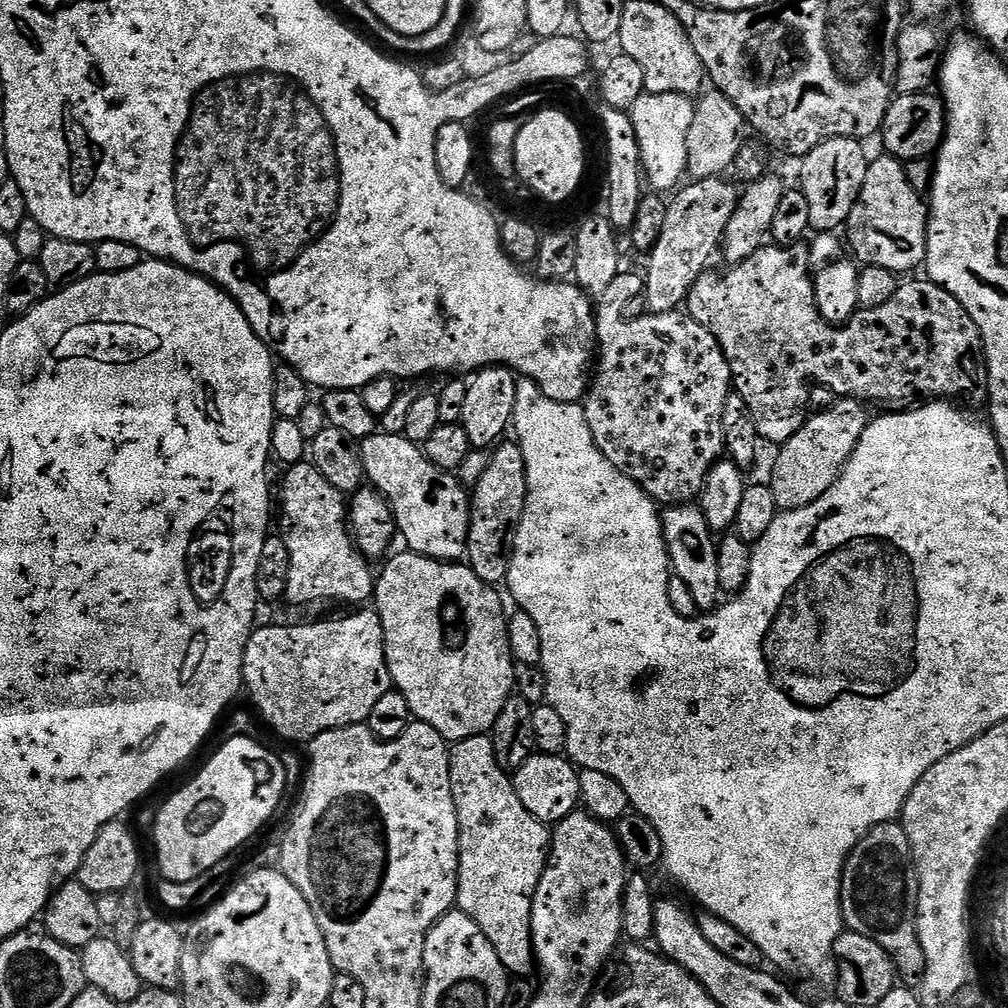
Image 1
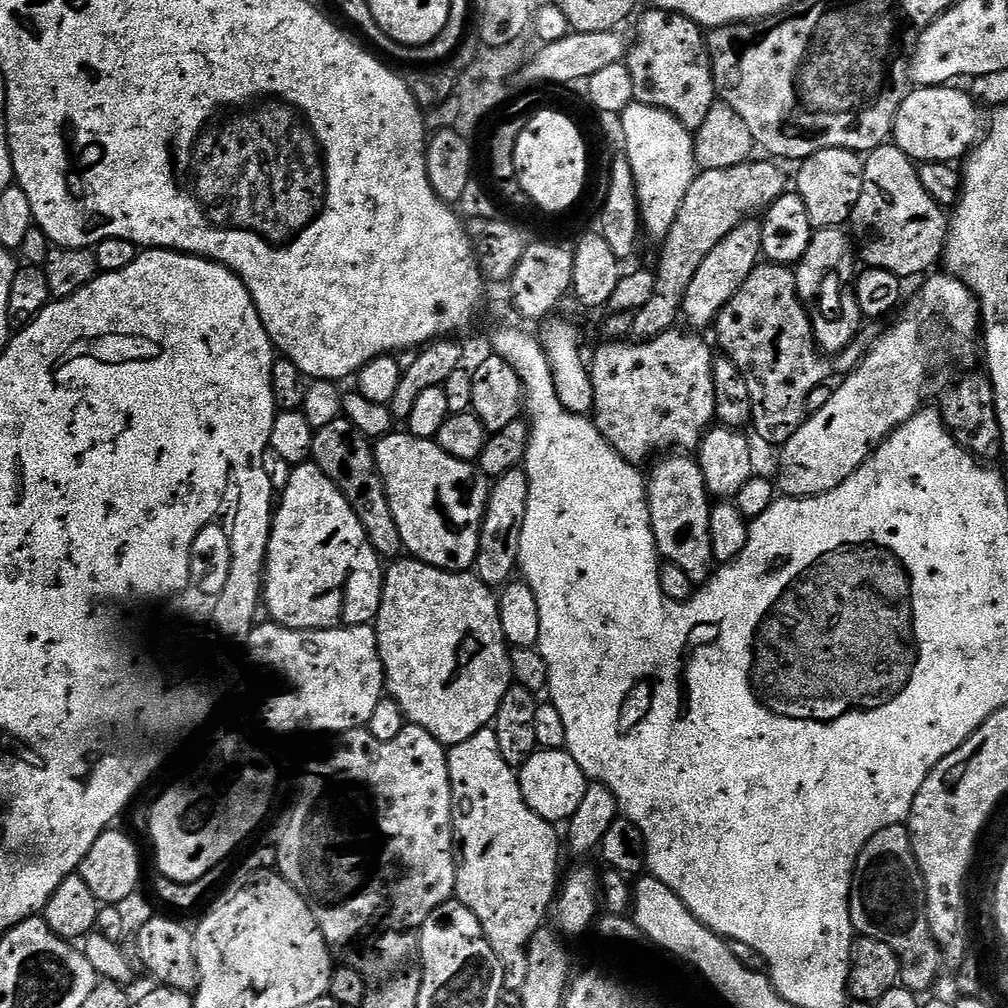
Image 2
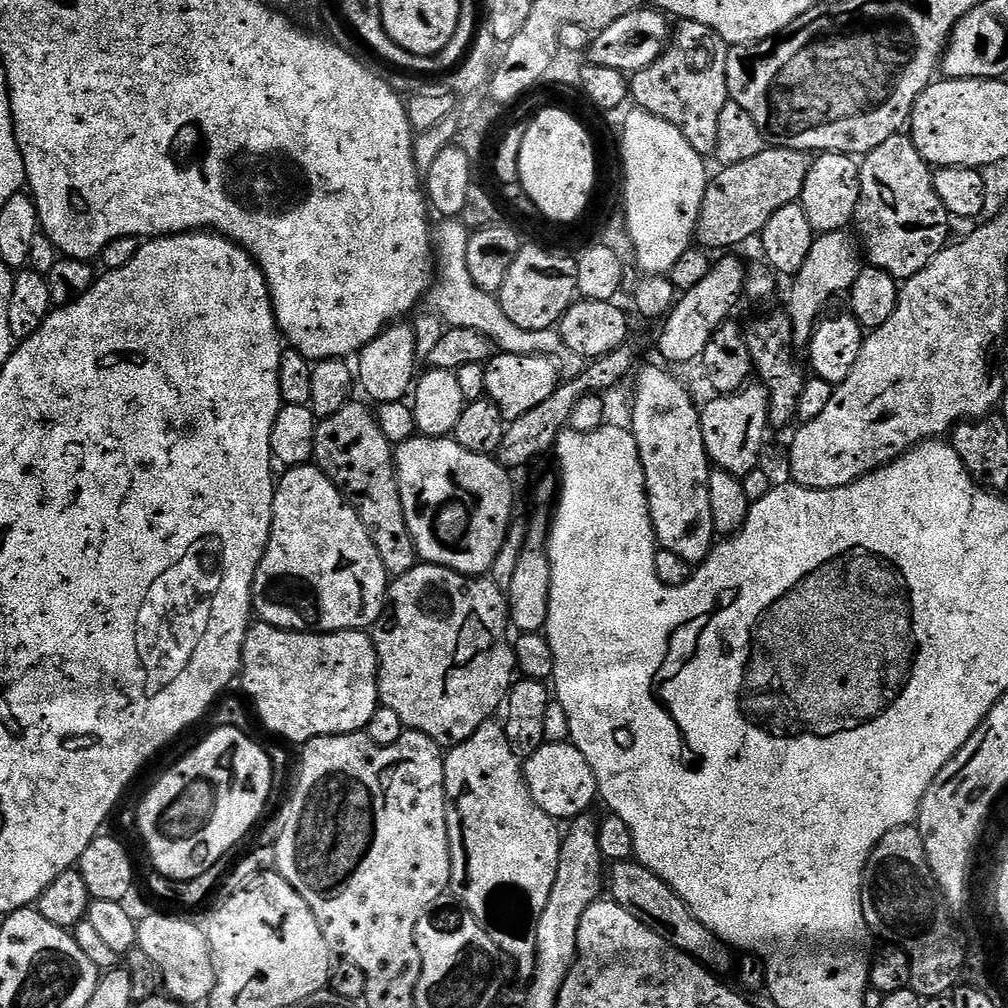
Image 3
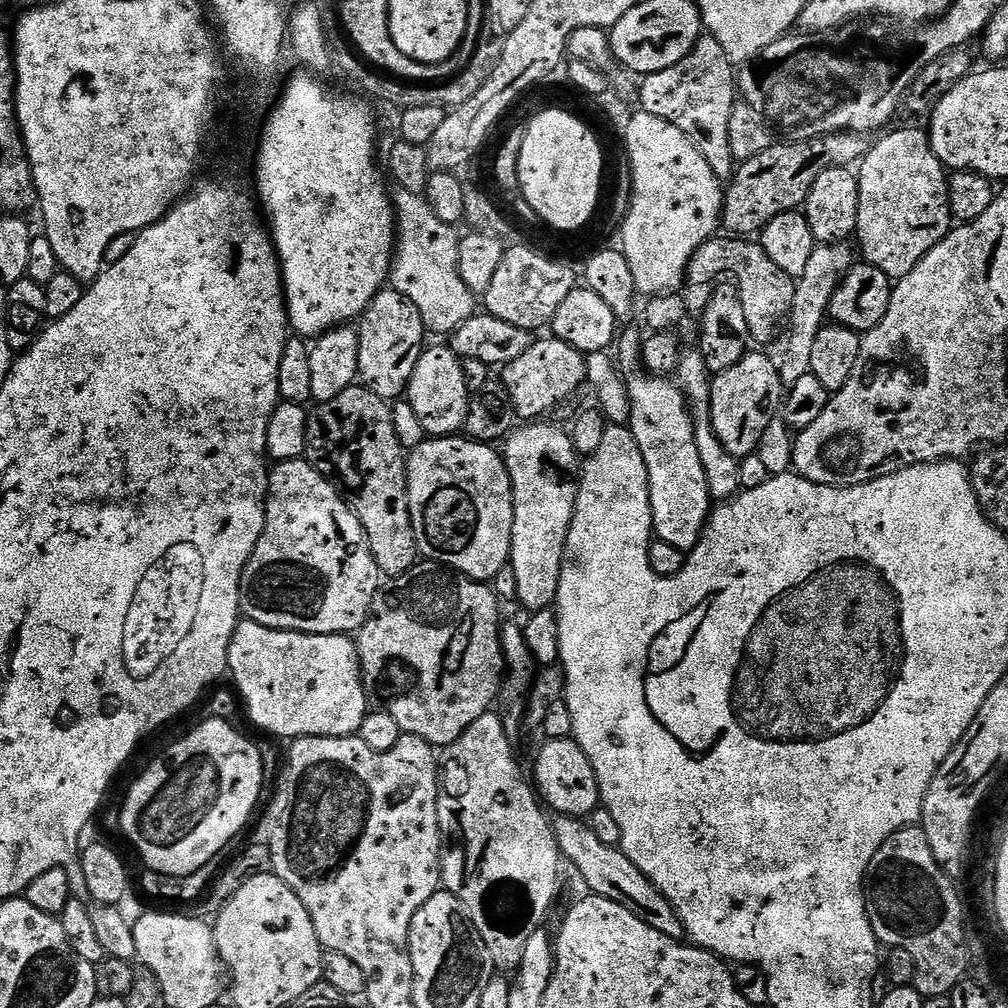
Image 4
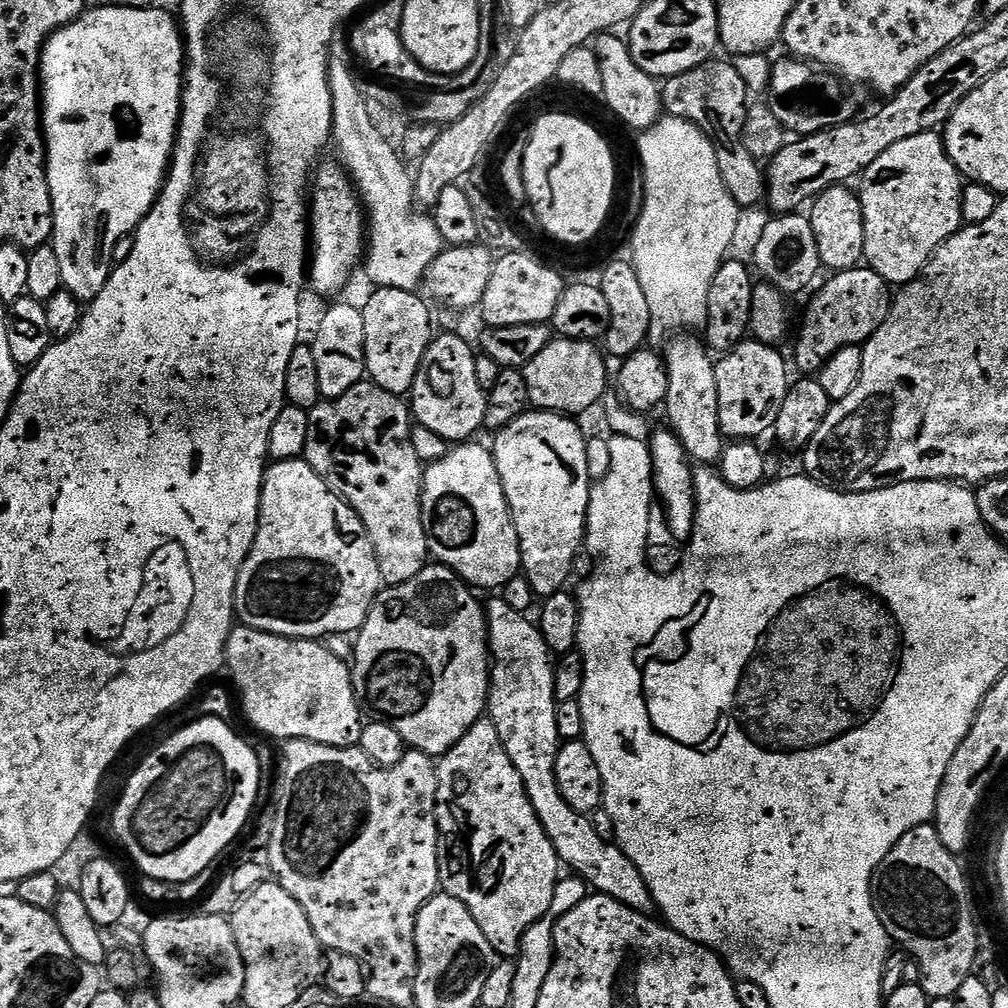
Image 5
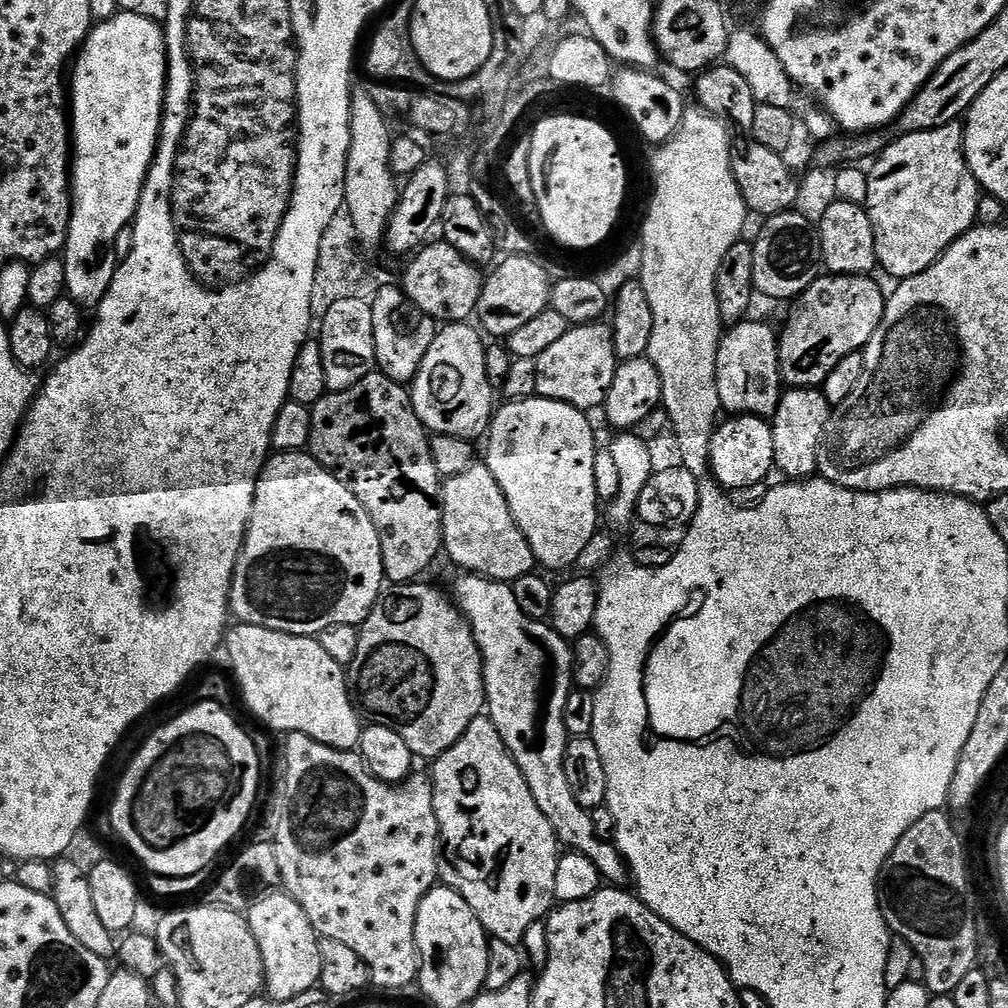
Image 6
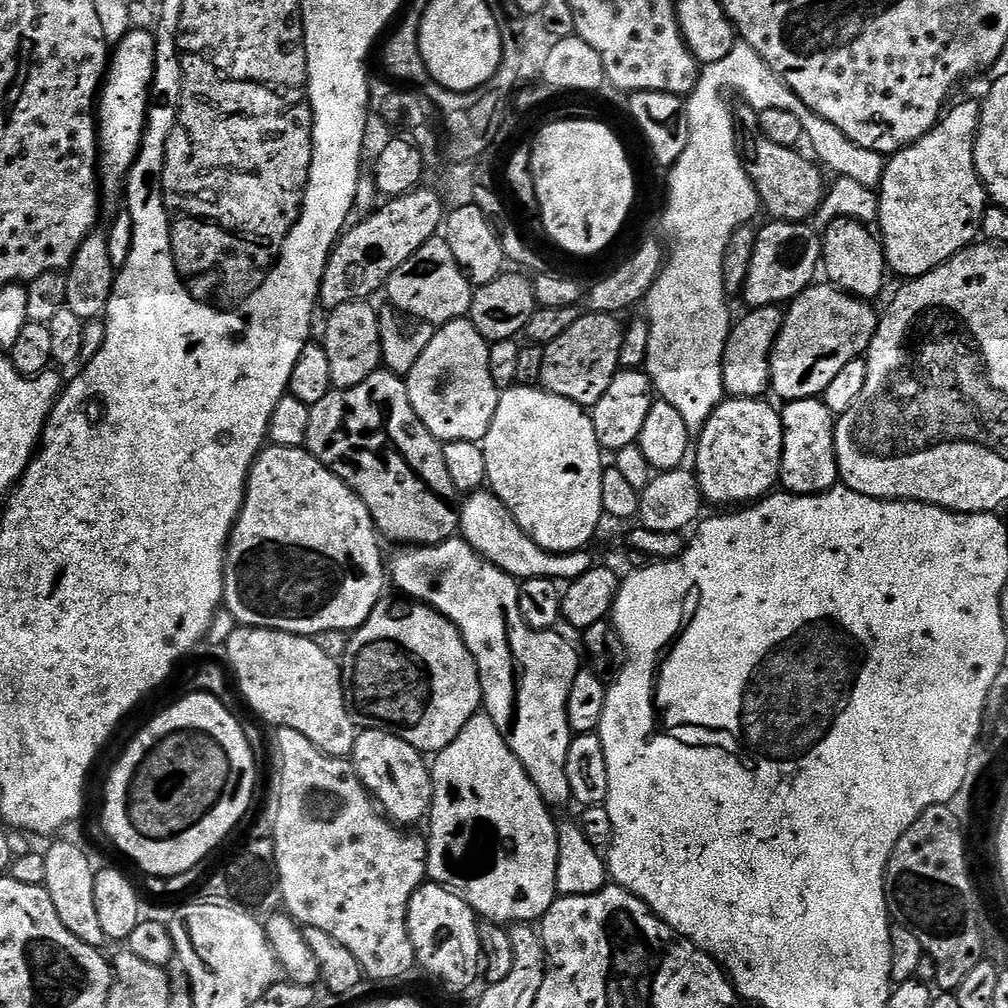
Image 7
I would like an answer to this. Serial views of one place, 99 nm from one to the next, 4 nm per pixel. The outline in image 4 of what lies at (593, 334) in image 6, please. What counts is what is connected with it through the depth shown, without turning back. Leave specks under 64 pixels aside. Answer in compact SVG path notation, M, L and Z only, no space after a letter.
M555 338L537 339L522 354L522 358L514 358L514 362L503 365L502 379L506 390L510 390L510 398L514 398L516 415L521 421L532 422L543 412L559 409L567 396L572 396L587 381L587 362L585 353L574 350L566 342Z

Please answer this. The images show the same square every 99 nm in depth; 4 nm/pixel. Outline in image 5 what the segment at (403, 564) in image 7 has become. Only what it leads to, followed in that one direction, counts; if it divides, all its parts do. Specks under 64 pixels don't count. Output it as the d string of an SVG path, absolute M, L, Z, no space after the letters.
M502 598L487 601L486 615L492 663L492 687L488 689L486 712L493 726L498 730L498 738L502 738L502 746L506 750L510 762L514 762L514 766L522 778L524 788L528 791L530 802L534 806L546 834L552 839L556 855L567 867L568 864L572 867L570 869L576 876L583 877L599 895L614 898L618 902L630 906L630 910L635 912L651 913L654 908L652 891L646 886L638 866L634 866L634 862L630 862L630 858L620 849L619 844L600 837L594 830L591 819L585 813L572 809L558 790L554 766L562 741L558 734L558 718L556 717L558 701L554 690L556 669L553 652L546 646L539 627L533 621L531 624L525 613L512 609Z

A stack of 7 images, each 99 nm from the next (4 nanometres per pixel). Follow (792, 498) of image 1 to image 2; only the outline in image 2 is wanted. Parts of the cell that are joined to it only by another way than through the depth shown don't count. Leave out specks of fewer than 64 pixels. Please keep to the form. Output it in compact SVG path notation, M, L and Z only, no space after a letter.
M929 275L923 281L925 284L921 286L920 293L908 304L909 316L902 317L869 352L867 349L860 363L841 379L844 381L832 388L830 402L826 402L822 410L811 413L803 426L784 443L778 488L785 497L821 496L840 484L848 483L850 474L863 466L875 449L925 407L924 391L928 388L928 371L932 364L946 359L948 352L970 343L975 336L977 339L982 328L980 301L961 277L943 275Z

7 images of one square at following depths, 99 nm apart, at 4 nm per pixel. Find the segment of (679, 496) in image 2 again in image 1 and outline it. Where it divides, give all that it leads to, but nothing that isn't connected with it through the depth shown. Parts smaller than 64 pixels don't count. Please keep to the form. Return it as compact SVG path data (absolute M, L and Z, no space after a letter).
M671 505L661 517L662 538L666 554L670 556L677 576L686 586L695 606L700 612L715 611L722 598L719 581L717 541L705 520L704 512L697 505Z

